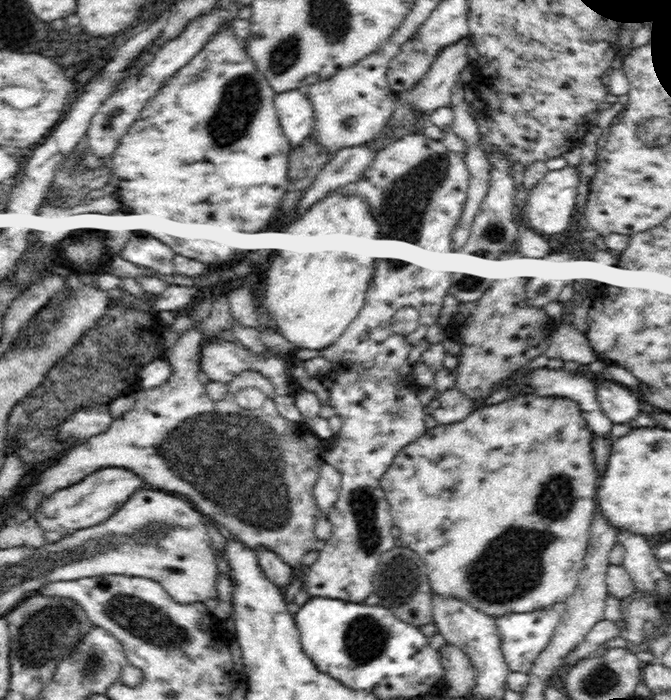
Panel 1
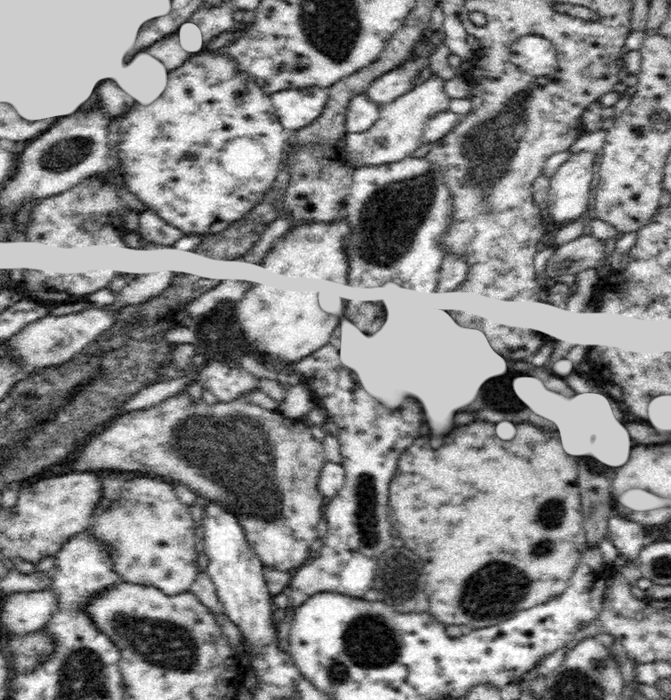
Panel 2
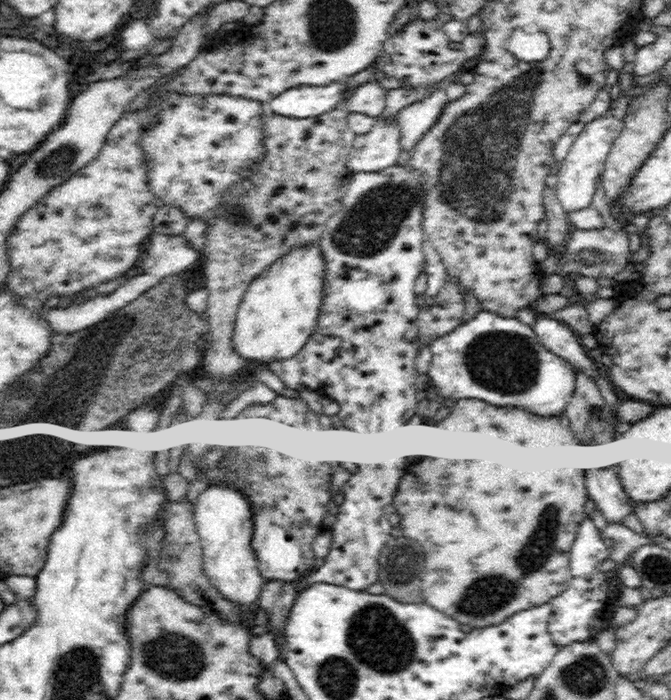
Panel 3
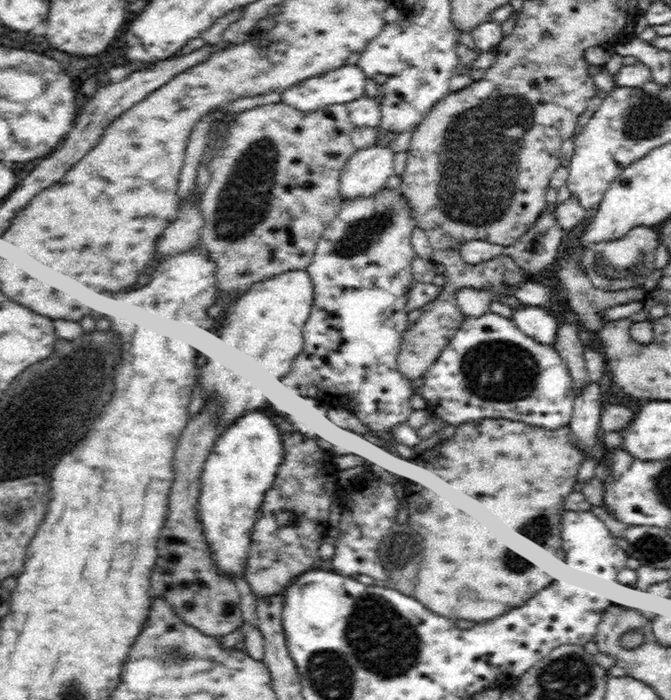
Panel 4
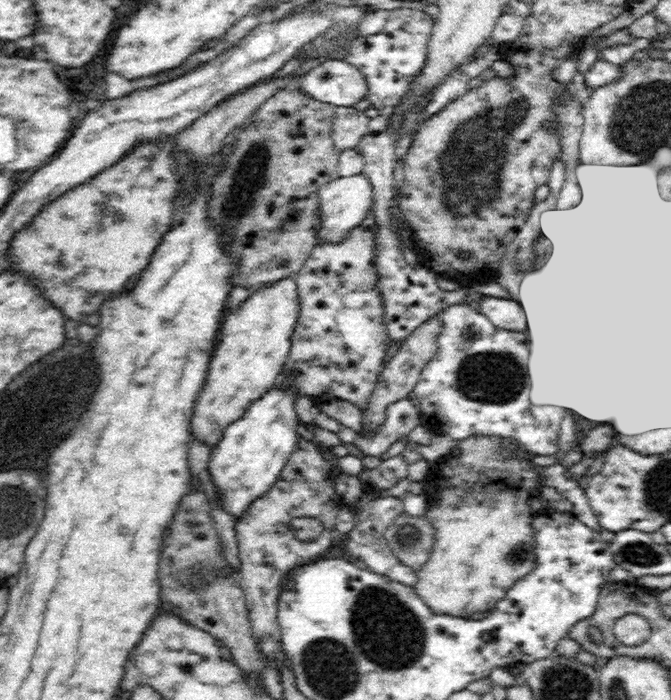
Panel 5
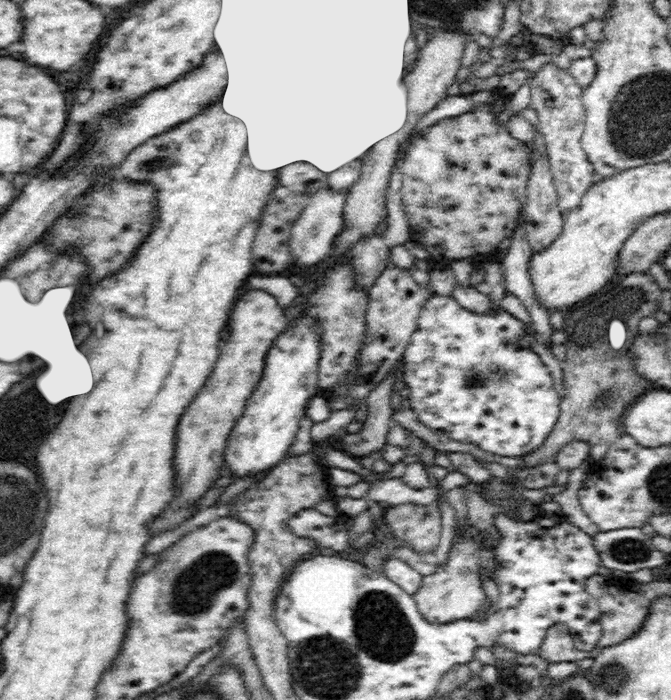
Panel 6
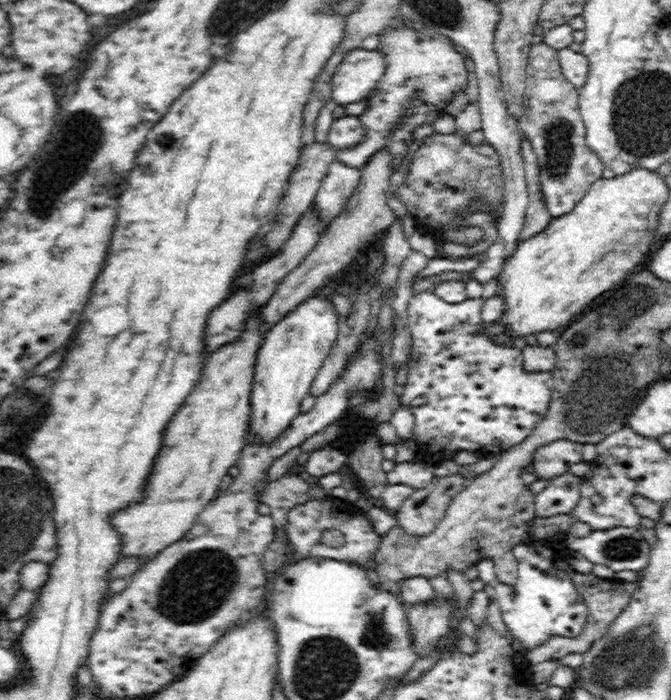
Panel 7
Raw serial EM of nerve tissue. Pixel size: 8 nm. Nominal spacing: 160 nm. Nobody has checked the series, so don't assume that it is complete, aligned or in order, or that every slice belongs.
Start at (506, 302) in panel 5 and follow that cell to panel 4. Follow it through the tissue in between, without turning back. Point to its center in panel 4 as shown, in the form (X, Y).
(537, 322)

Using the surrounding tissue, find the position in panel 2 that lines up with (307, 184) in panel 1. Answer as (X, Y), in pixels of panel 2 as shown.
(302, 182)

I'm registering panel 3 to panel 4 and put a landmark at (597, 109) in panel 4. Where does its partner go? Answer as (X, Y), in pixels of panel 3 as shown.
(596, 101)

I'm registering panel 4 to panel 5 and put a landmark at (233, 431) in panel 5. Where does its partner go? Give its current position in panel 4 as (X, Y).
(229, 439)

